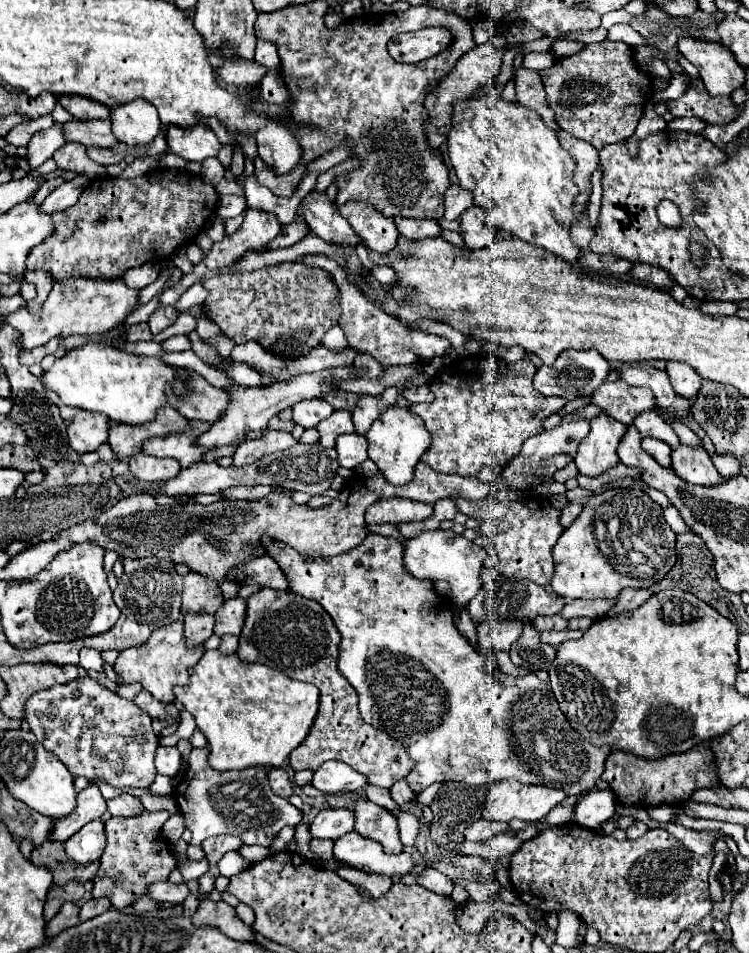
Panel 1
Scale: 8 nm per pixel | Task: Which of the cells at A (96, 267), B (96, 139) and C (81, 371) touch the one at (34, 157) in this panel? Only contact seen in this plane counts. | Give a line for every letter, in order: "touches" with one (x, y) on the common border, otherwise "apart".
A: apart
B: touches (62, 133)
C: apart

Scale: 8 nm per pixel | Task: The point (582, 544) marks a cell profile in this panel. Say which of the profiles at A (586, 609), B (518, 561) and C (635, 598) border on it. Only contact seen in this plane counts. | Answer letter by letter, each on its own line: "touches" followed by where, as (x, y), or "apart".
A: touches (592, 598)
B: touches (553, 558)
C: touches (634, 588)

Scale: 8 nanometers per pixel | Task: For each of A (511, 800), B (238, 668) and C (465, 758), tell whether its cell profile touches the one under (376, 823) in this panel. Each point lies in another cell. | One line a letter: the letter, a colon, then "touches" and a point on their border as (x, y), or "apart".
A: apart
B: apart
C: apart

